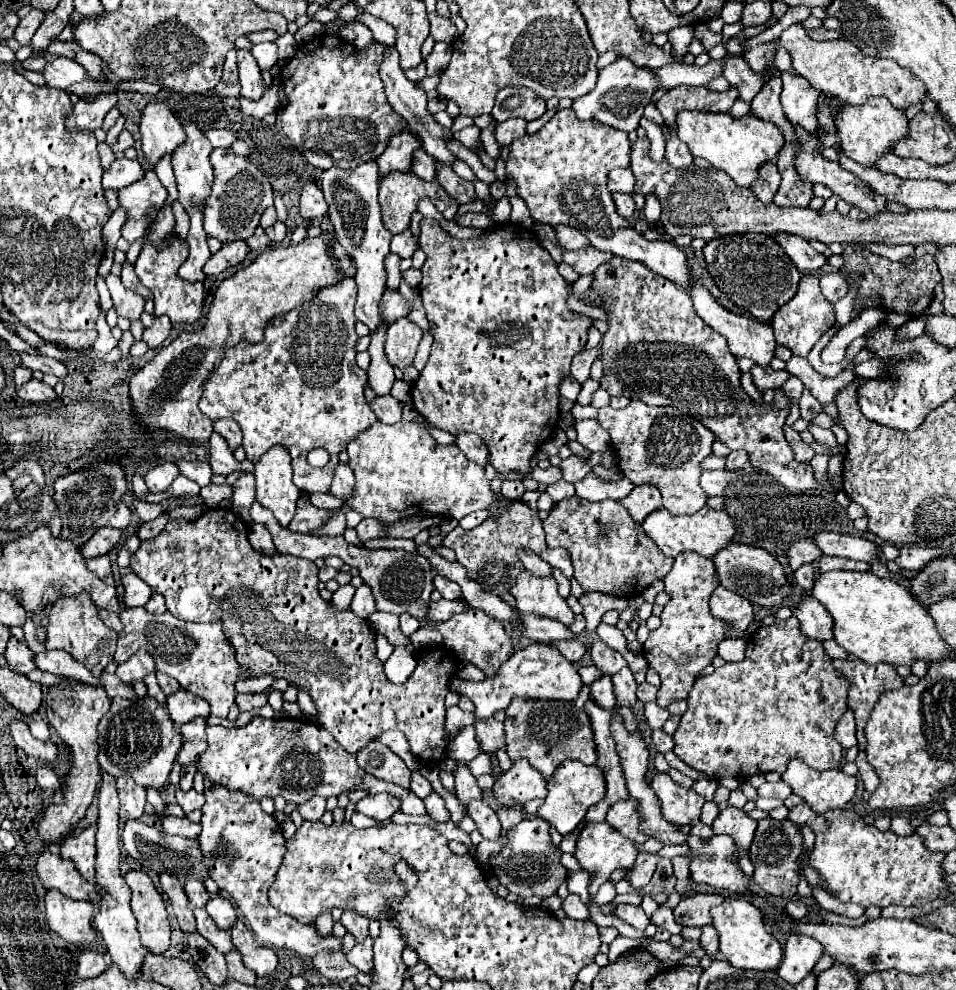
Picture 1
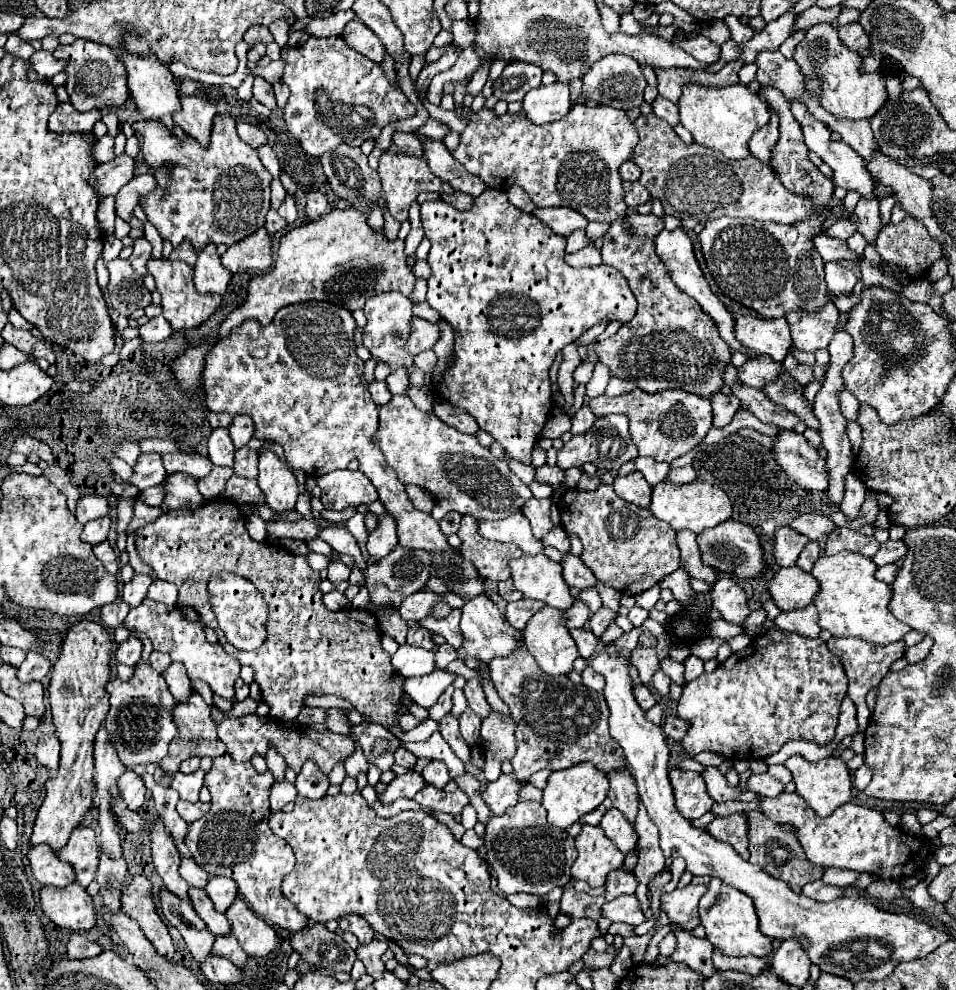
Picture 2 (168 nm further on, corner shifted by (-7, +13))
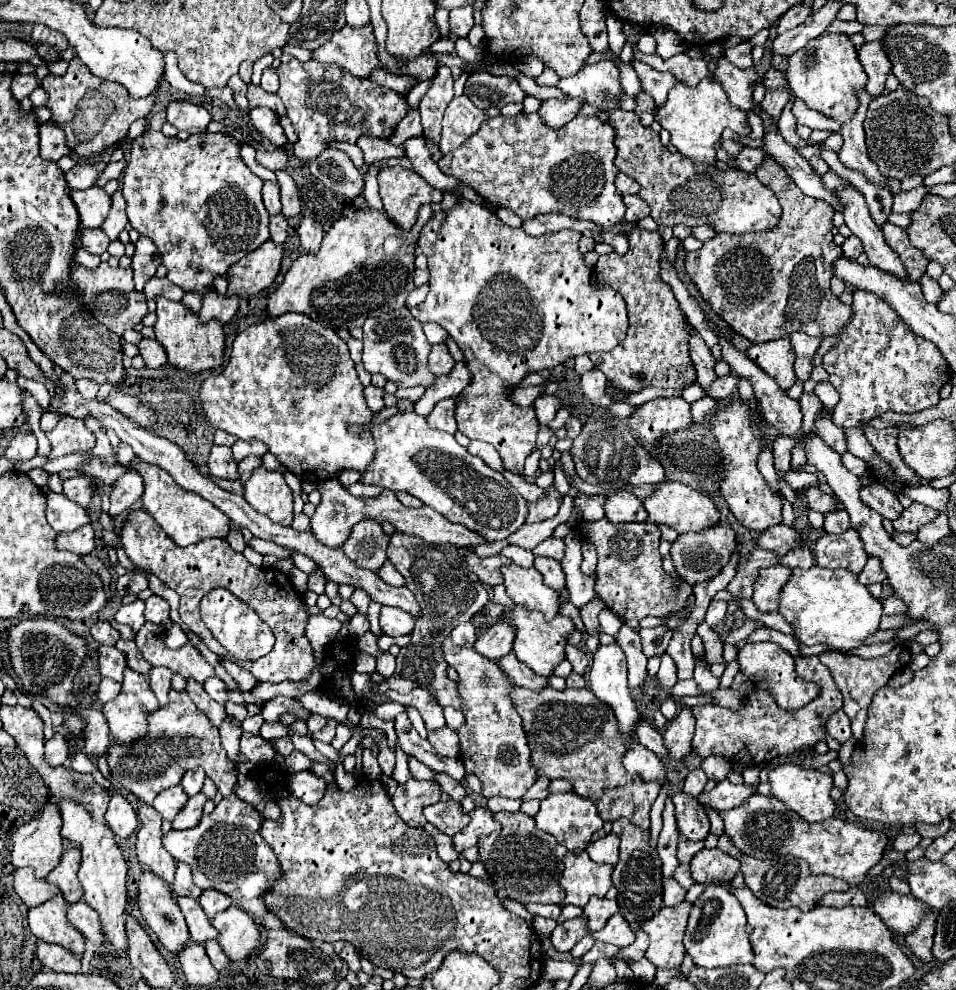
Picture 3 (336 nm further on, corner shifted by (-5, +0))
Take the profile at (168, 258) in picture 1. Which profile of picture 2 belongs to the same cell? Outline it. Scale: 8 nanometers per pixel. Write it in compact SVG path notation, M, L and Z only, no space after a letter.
M150 259L148 271L156 281L156 289L162 295L162 315L170 323L174 331L186 331L200 327L222 303L220 295L214 293L198 293L192 279L192 269L182 261L168 261L168 259Z

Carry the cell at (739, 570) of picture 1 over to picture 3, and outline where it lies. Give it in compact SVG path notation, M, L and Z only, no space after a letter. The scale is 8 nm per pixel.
M714 526L706 532L688 532L674 542L672 560L676 564L680 578L690 586L694 586L722 572L722 568L730 562L730 556L734 554L734 548L736 548L734 544L736 544L736 532L730 526Z

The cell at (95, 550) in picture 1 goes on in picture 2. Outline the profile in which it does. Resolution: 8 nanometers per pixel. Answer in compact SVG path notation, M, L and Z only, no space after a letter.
M98 517L98 519L88 521L88 523L84 525L80 539L84 539L84 543L98 545L98 543L106 541L108 529L110 529L110 519L108 519L108 517Z

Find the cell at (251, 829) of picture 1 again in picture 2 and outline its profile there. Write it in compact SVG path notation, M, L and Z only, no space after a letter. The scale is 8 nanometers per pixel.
M222 755L214 759L212 769L206 773L206 787L212 793L212 807L210 811L188 825L188 833L184 837L184 843L190 851L190 855L194 857L194 861L210 875L224 875L230 877L232 881L236 881L238 885L238 895L248 901L248 907L258 913L264 921L278 925L286 931L300 931L306 927L308 919L296 911L296 907L284 897L282 893L282 880L292 869L296 863L296 857L292 847L288 847L288 843L284 843L284 839L276 837L270 827L268 827L268 817L270 817L270 803L268 803L268 795L270 795L270 787L276 781L276 777L272 775L272 771L266 773L258 773L252 763L236 763L234 759L230 759L230 755Z

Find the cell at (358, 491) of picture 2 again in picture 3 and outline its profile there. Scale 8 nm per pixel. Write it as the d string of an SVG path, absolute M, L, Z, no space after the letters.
M338 478L326 480L322 484L318 484L320 490L320 504L316 506L316 512L312 516L312 534L326 546L342 546L344 540L348 538L352 526L360 520L372 518L376 522L390 522L398 532L410 534L410 536L418 536L430 544L442 546L442 544L452 544L456 548L476 548L480 544L486 544L486 538L474 530L468 530L462 524L454 524L450 520L446 520L442 514L434 512L428 506L422 508L406 508L400 504L400 500L396 498L396 494L392 490L384 490L380 496L376 498L364 498L364 496L352 496L348 492L346 486L342 486L342 482Z

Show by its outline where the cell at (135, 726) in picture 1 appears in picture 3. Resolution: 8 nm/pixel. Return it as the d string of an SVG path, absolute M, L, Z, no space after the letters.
M126 668L124 682L122 682L122 692L114 700L104 704L104 716L106 716L108 726L110 726L112 742L122 744L122 746L136 744L148 732L148 714L152 714L156 710L160 710L160 704L158 704L154 692L150 690L150 684L148 684L146 676Z

